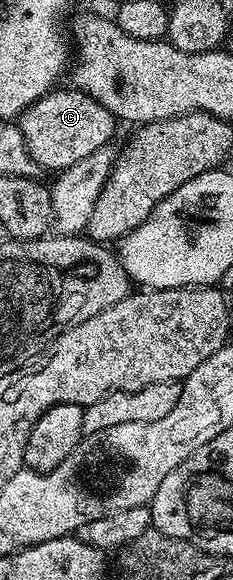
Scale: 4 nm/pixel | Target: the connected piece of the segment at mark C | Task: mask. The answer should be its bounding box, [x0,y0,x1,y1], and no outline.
[17,89,117,173]

